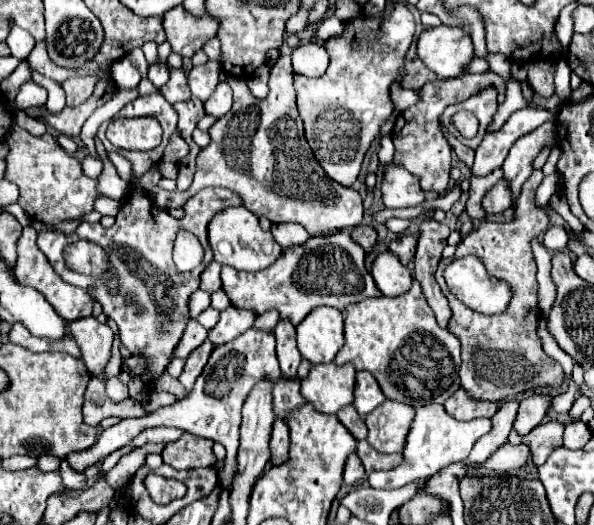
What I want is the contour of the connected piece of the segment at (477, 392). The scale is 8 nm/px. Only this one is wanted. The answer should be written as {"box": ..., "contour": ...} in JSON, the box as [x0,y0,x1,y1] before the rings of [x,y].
{"box":[435,170,564,402],"contour":[[[534,170],[532,176],[524,182],[516,218],[512,222],[487,222],[482,220],[464,240],[457,246],[455,258],[462,258],[466,254],[474,254],[482,260],[488,274],[504,280],[512,288],[512,299],[506,312],[484,316],[470,308],[464,308],[462,302],[458,302],[444,284],[443,272],[451,262],[450,259],[442,259],[435,272],[435,279],[444,296],[450,302],[450,322],[448,330],[458,336],[462,342],[462,366],[460,366],[460,378],[466,392],[472,396],[472,400],[490,400],[500,402],[506,398],[516,396],[524,390],[534,390],[540,386],[560,386],[564,372],[560,364],[556,364],[544,350],[536,336],[536,324],[540,318],[538,310],[538,282],[536,282],[536,262],[530,250],[530,240],[534,234],[544,234],[548,230],[550,218],[548,212],[536,204],[536,190],[542,182],[544,174],[542,170]]]}

